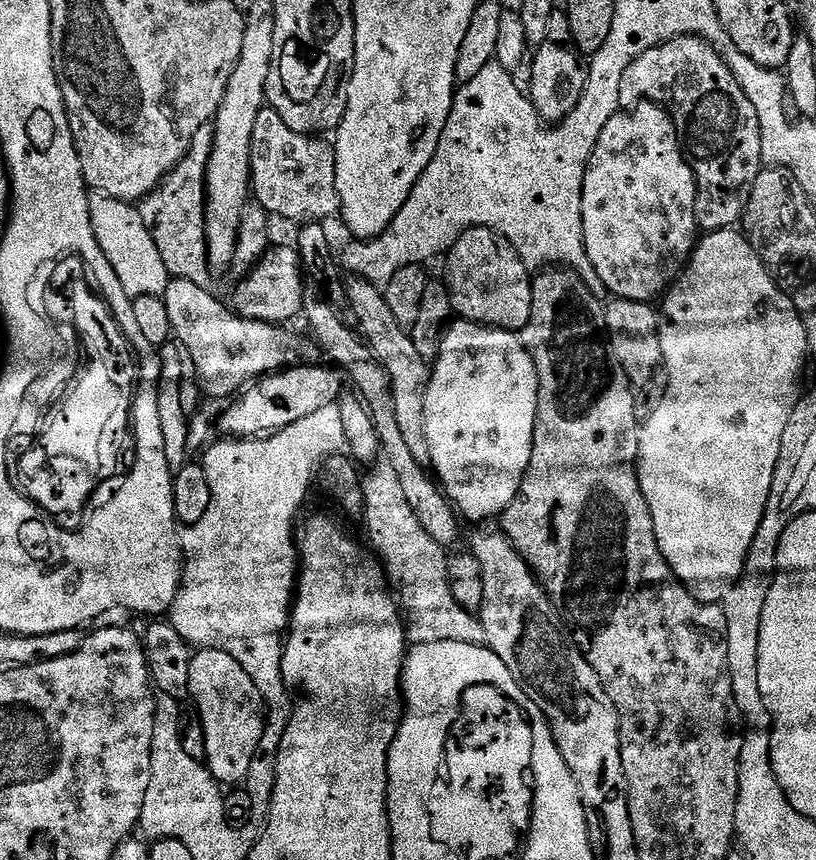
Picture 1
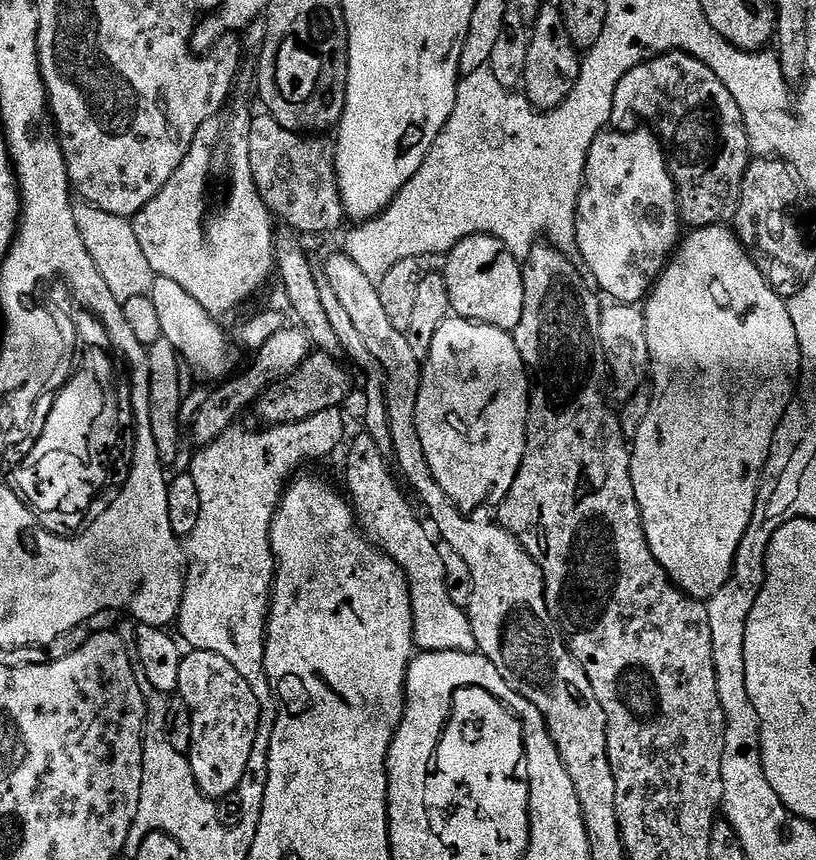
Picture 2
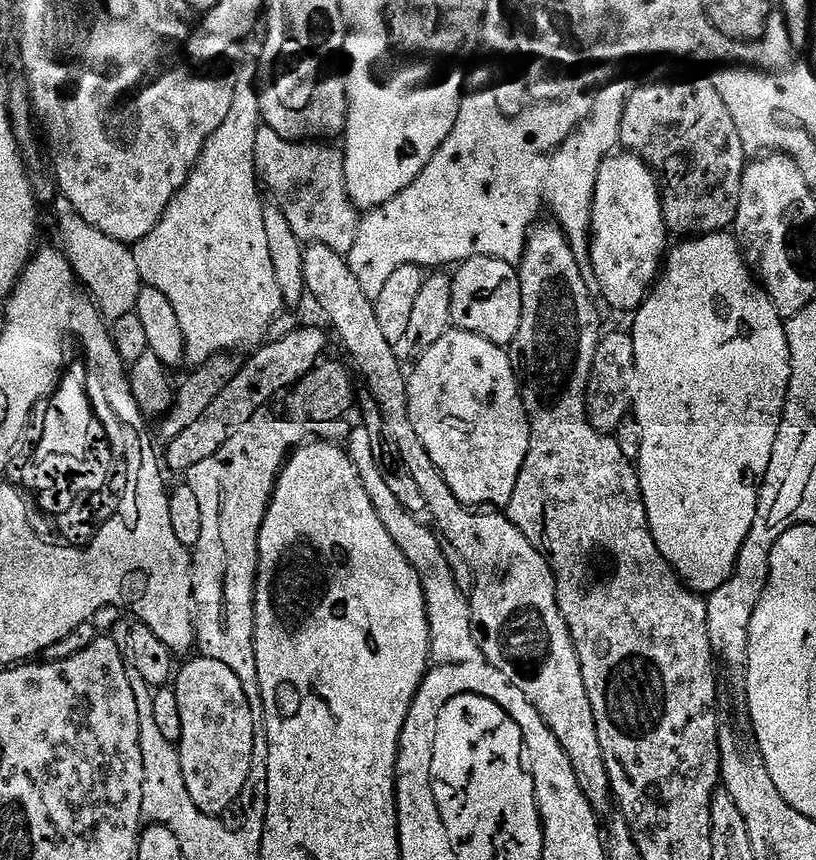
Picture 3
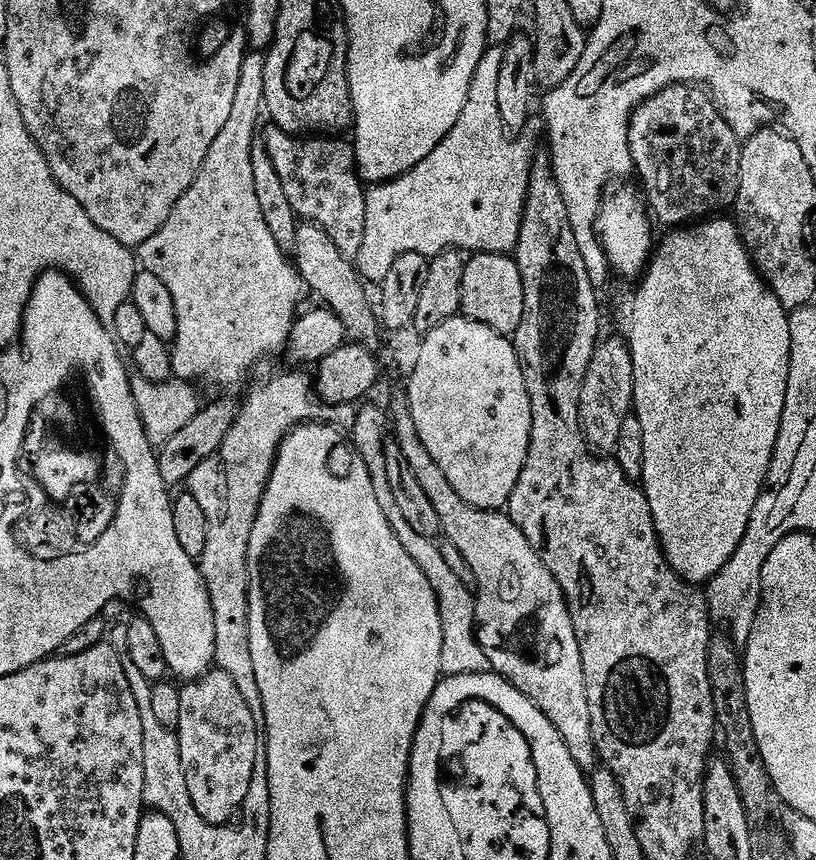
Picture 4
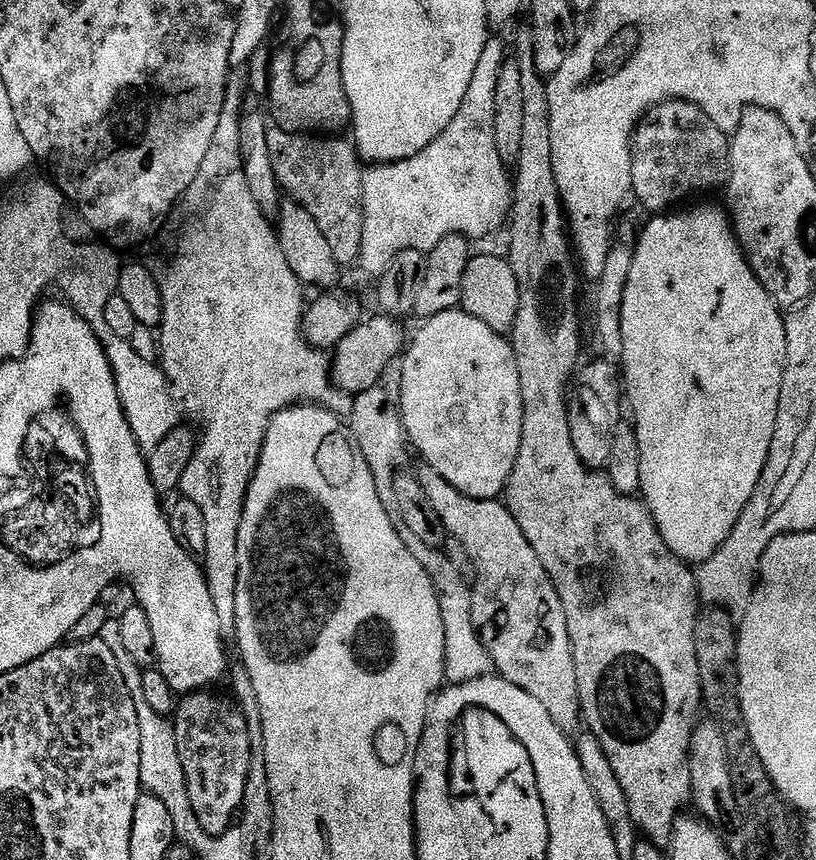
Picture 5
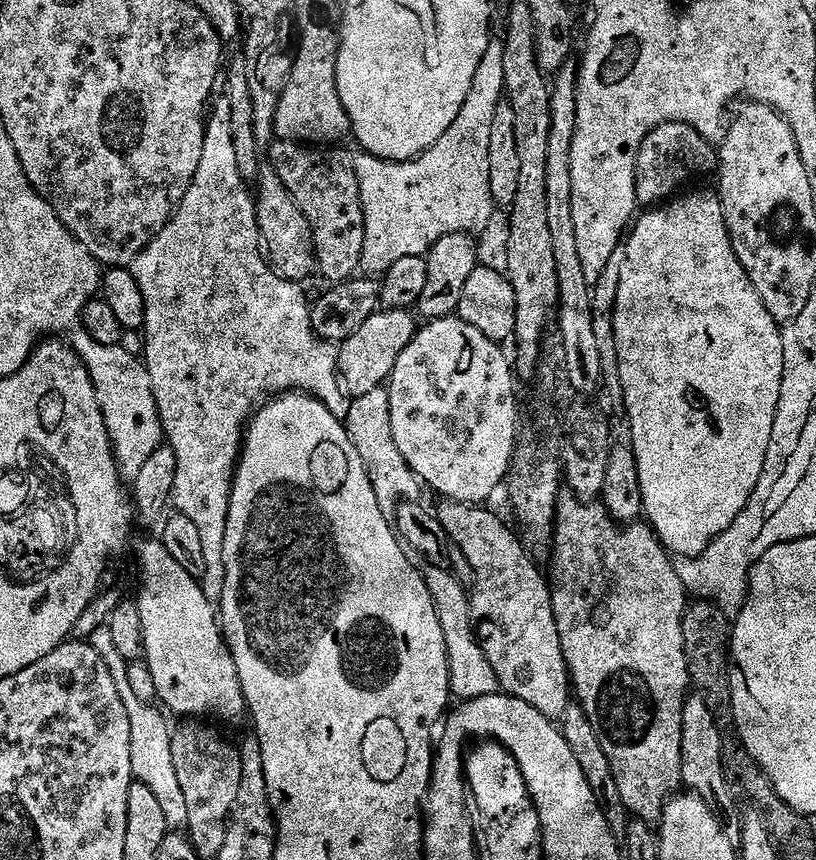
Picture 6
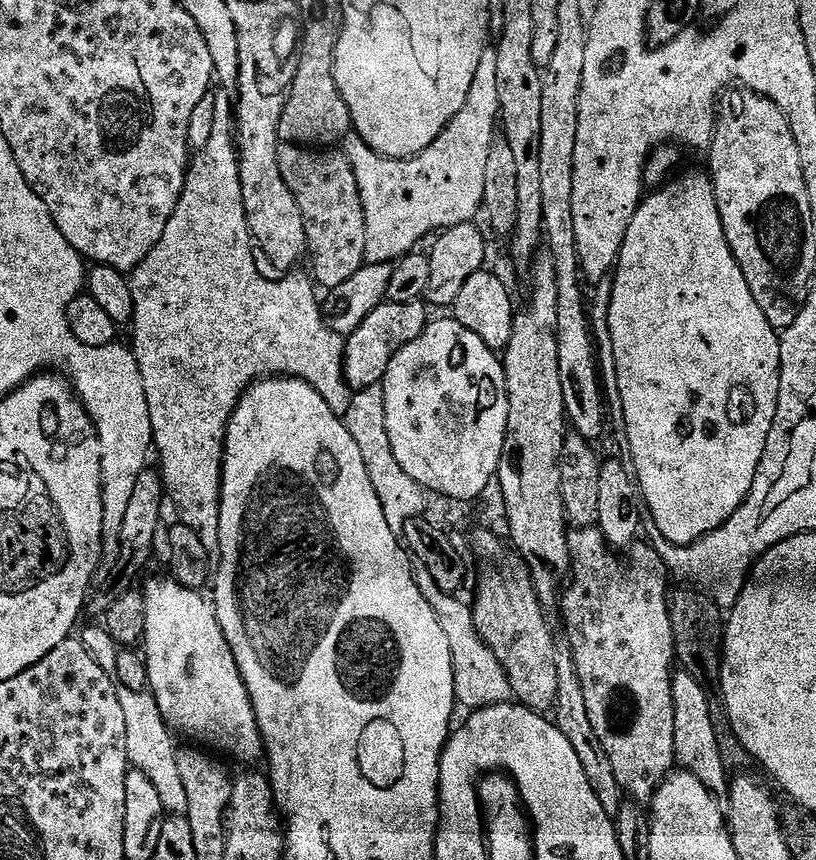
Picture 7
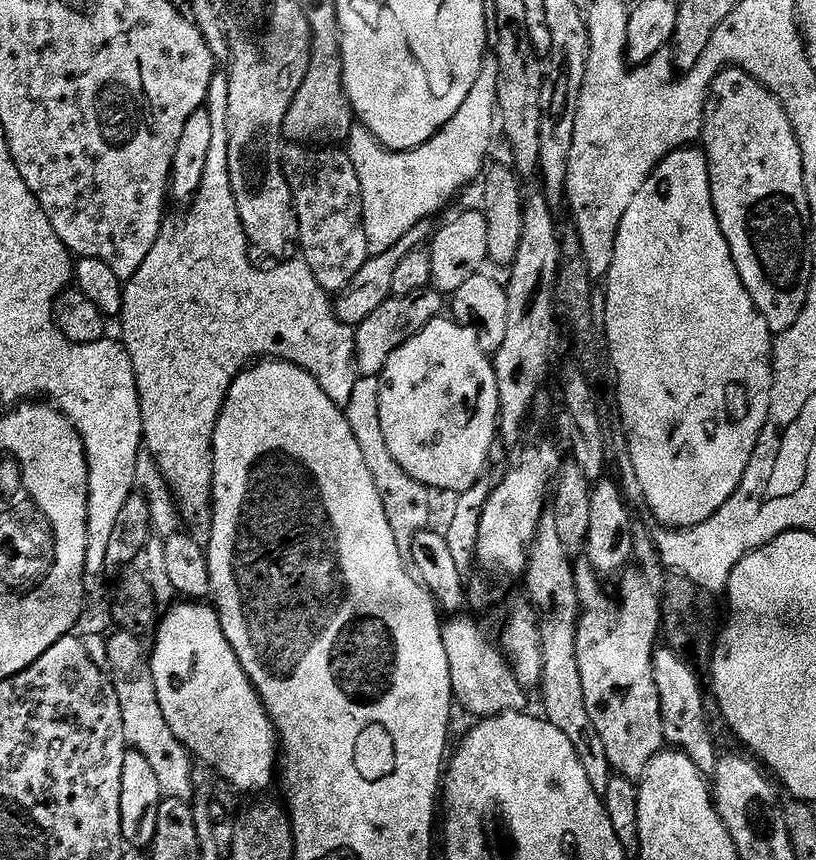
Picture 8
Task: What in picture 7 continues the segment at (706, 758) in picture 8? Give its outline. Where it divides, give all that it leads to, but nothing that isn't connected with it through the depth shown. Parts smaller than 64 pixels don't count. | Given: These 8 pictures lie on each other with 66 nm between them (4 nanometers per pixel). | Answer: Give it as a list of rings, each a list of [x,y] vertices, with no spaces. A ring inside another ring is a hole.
[[[680,670],[675,673],[672,677],[672,693],[674,694],[674,750],[676,751],[676,764],[679,765],[683,771],[694,774],[700,781],[708,787],[708,791],[713,794],[720,794],[729,787],[730,784],[730,772],[729,769],[725,768],[722,762],[722,754],[718,750],[718,738],[714,734],[714,722],[710,722],[710,706],[708,705],[710,696],[709,693],[704,693],[706,691],[705,685],[701,681],[696,680],[689,672]]]

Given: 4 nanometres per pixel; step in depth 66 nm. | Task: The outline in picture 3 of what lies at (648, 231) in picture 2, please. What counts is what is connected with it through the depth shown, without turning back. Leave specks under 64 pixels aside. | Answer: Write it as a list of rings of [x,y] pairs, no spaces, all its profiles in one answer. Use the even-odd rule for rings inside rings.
[[[609,154],[600,161],[596,175],[596,189],[592,199],[592,230],[590,272],[604,287],[604,296],[620,308],[639,309],[655,285],[665,259],[665,249],[644,244],[653,236],[660,240],[666,236],[664,201],[651,168],[635,154]]]

